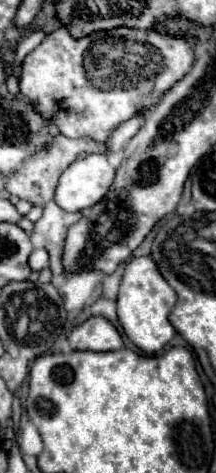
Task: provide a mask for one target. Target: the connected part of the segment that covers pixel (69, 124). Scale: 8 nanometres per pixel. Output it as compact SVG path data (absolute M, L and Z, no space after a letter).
M65 27L49 33L39 47L35 47L21 65L19 89L23 97L39 105L39 111L53 119L59 133L65 137L93 137L103 141L131 115L151 109L159 103L161 95L169 91L183 75L193 67L195 61L195 39L193 37L169 37L157 33L155 29L139 31L129 27L119 27L111 31L99 31L83 39L73 39Z

